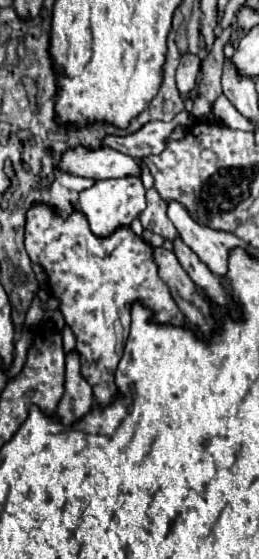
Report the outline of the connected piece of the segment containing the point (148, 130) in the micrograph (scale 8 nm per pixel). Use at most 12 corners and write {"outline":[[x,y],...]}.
{"outline":[[183,110],[171,122],[149,122],[131,136],[107,136],[105,144],[143,160],[161,154]]}

